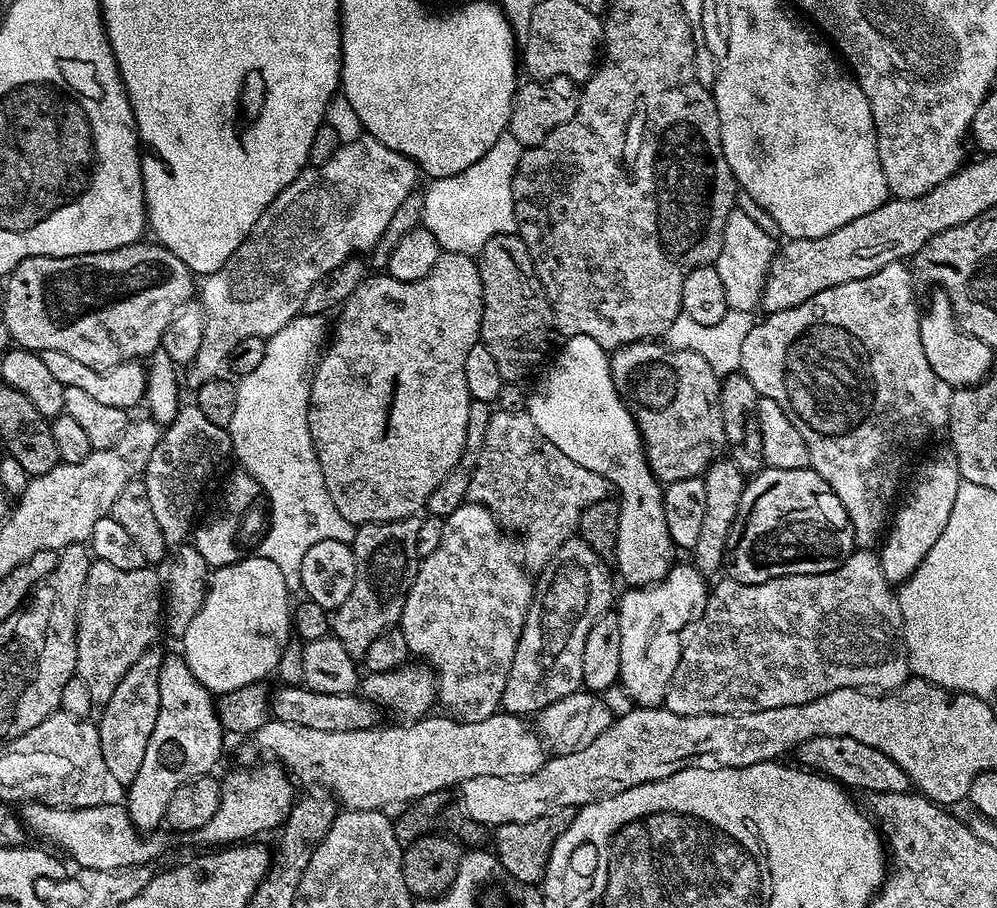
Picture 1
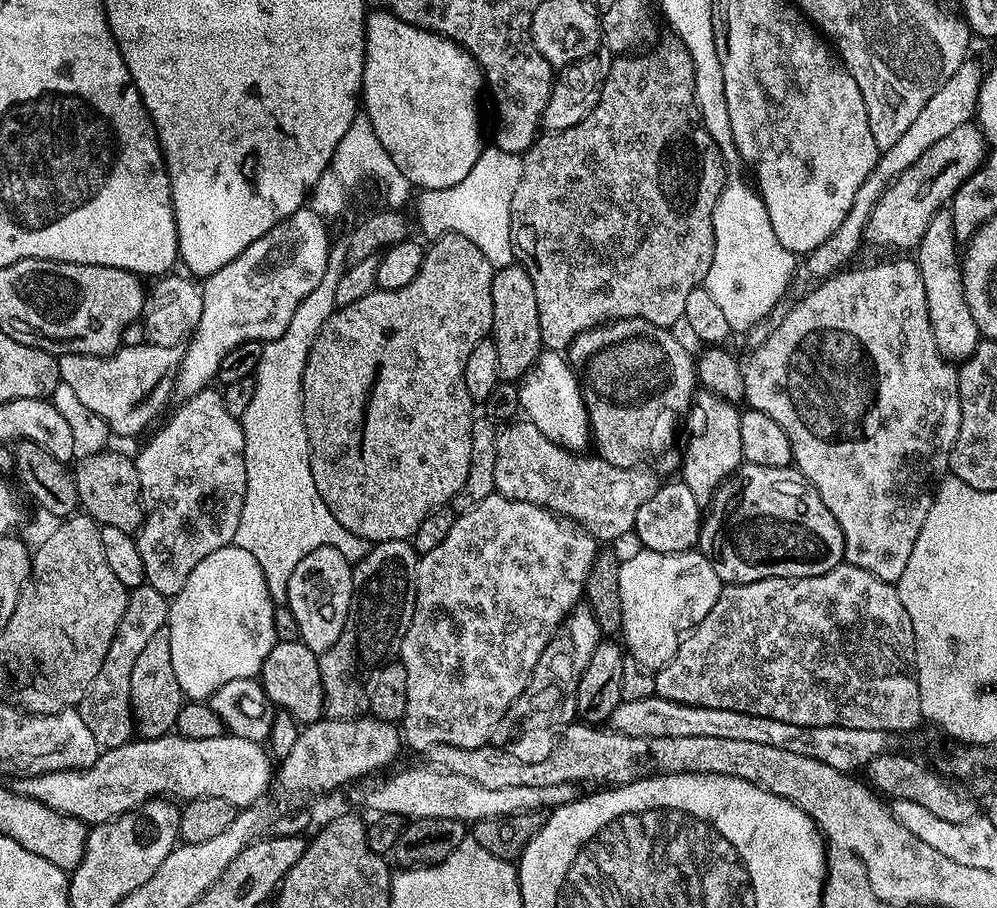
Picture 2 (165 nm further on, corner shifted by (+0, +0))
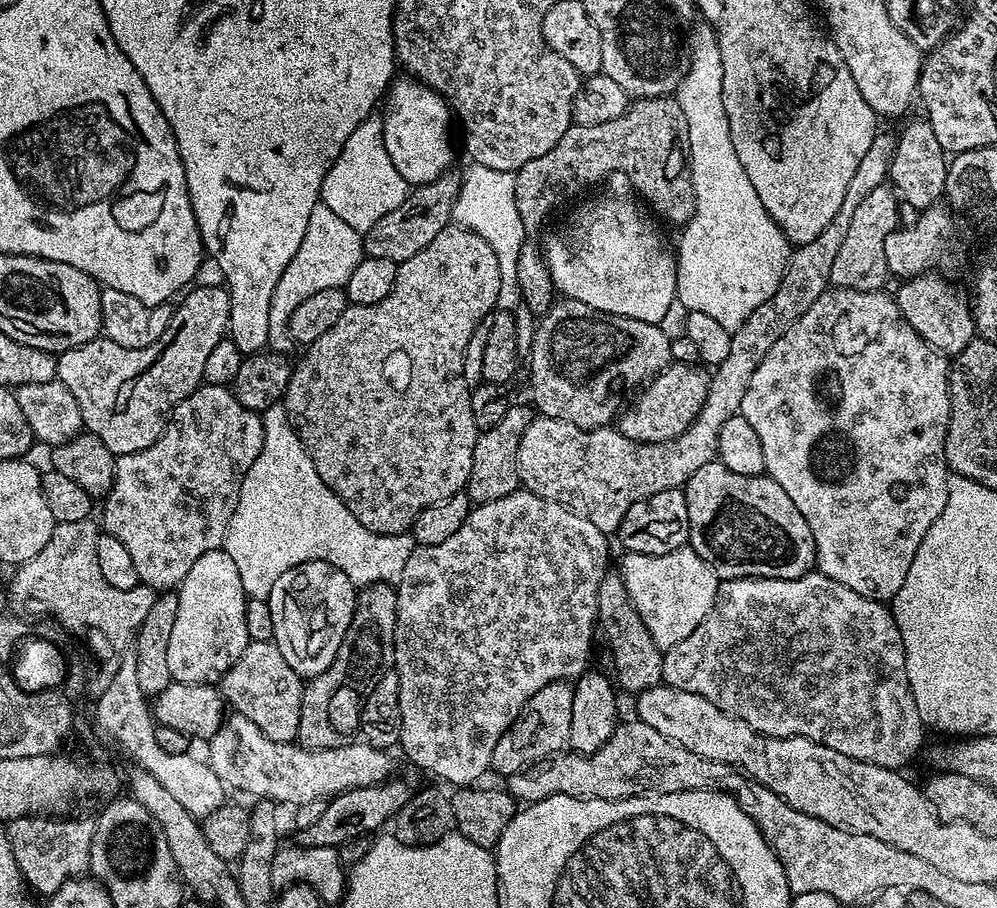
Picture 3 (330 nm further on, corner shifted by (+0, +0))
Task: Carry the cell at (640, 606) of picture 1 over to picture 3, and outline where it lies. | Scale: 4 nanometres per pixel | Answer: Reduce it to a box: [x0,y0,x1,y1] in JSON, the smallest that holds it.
[619,546,720,650]

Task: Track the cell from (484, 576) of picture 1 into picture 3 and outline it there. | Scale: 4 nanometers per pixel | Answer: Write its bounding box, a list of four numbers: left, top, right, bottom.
[394,490,609,786]

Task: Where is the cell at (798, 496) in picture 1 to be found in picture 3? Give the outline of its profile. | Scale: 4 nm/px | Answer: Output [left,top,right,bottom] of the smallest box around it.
[682,459,816,580]

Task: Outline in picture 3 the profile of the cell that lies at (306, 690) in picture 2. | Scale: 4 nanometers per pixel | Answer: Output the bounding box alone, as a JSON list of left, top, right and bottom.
[218,641,305,744]

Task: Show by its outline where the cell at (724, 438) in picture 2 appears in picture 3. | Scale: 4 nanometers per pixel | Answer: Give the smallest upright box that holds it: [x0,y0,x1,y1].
[618,364,711,444]

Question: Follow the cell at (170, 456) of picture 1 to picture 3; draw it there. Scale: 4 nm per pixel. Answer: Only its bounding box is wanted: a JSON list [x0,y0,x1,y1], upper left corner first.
[102,383,264,590]

